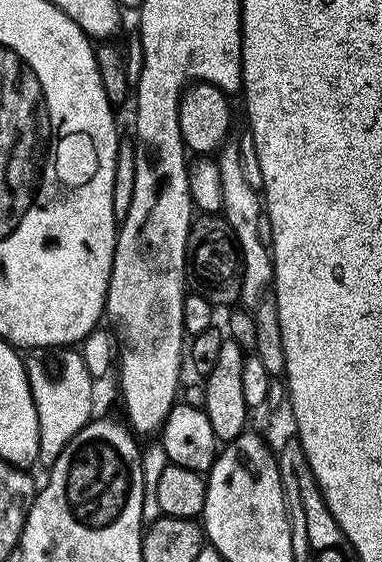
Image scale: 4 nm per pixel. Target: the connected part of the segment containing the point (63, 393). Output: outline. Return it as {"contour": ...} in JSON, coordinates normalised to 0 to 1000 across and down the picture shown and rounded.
{"contour":[[[209,626],[178,628],[186,630],[168,639],[160,664],[149,674],[139,674],[102,646],[81,646],[73,651],[81,699],[89,703],[107,767],[102,819],[105,826],[118,831],[144,827],[160,802],[230,756],[249,738],[243,731],[249,728],[251,676],[233,664]]]}

